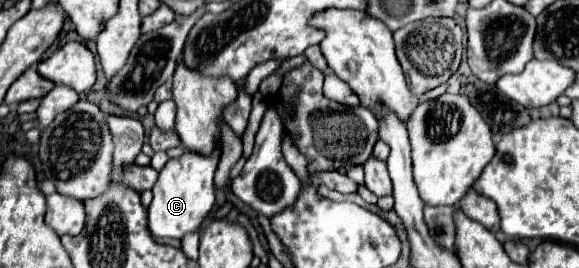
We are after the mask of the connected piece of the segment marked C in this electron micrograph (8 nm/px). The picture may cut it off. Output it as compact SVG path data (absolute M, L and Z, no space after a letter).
M185 151L177 159L169 159L167 165L159 171L159 179L153 185L153 201L147 209L149 213L149 231L155 237L185 237L187 233L199 231L215 203L213 175L217 171L219 153L203 157L199 153Z

